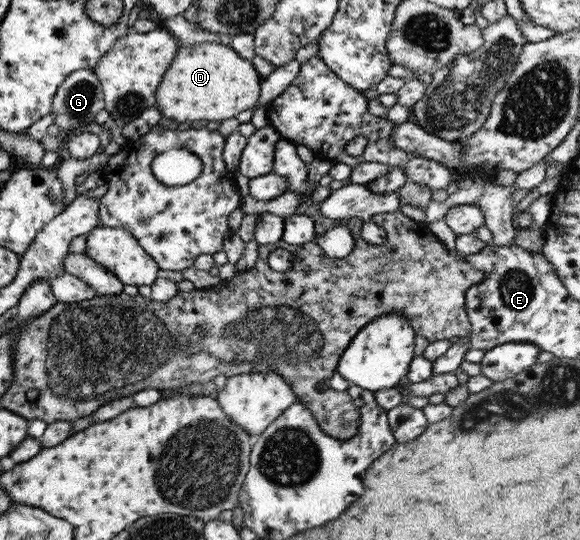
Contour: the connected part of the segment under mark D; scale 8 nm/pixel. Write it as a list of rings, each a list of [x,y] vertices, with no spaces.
[[[219,42],[181,46],[156,91],[156,107],[164,117],[178,123],[218,121],[241,117],[260,98],[262,78],[252,62],[240,57],[230,45]]]

